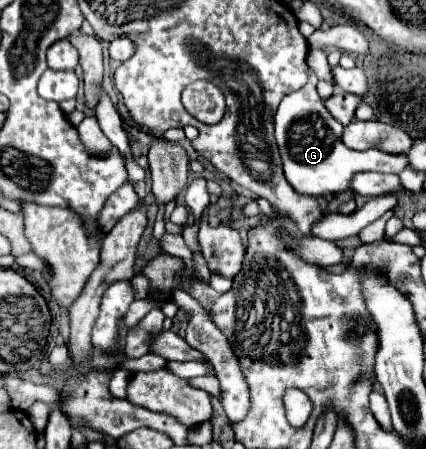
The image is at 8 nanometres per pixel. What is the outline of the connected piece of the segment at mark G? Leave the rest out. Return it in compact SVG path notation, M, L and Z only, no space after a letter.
M310 71L310 79L304 85L304 89L286 95L280 101L278 111L274 115L276 141L278 141L280 157L284 161L284 175L288 183L298 193L322 197L326 193L348 191L354 175L364 171L400 175L408 167L408 157L404 153L388 155L380 149L352 151L342 143L342 125L324 107L324 101L316 93L316 83L318 79Z

